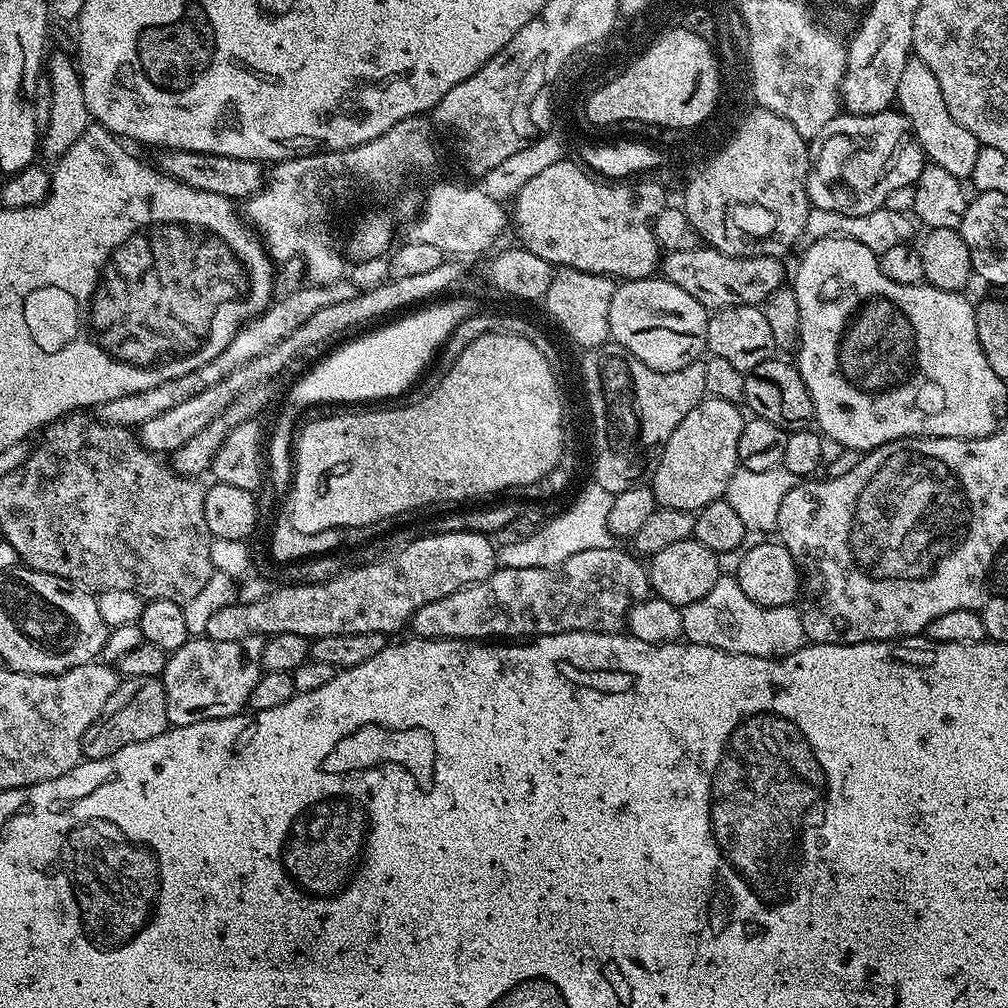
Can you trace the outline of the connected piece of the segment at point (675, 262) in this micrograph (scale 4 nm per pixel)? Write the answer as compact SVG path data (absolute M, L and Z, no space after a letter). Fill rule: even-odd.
M697 246L690 250L669 252L662 260L662 276L674 286L686 290L698 303L709 310L728 308L732 304L763 305L779 289L785 287L783 259L774 256L731 256L711 246Z

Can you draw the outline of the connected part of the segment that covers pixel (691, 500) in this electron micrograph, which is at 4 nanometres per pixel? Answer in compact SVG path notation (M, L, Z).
M708 396L701 404L694 406L694 410L690 410L690 414L686 414L686 418L678 422L678 430L674 430L674 434L670 434L663 448L659 449L658 459L650 476L650 487L656 496L657 505L695 514L701 508L710 506L710 502L725 499L730 478L734 478L740 463L738 438L742 438L745 419L746 416L740 404L732 404L731 401L723 400L718 396Z

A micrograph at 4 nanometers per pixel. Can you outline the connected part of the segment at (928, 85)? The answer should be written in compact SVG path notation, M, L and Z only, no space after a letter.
M915 58L908 59L902 70L902 78L898 78L896 104L899 111L912 123L916 140L931 163L942 166L942 170L950 170L950 174L955 176L971 177L982 145L974 138L974 134L970 134L970 130L966 130L966 126L959 124L950 114L946 98L942 98L942 86L938 86L938 78L934 78L934 70L930 70L926 62Z

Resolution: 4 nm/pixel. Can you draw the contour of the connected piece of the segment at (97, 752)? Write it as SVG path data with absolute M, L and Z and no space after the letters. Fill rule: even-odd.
M161 677L124 678L119 686L110 694L102 714L86 730L82 738L82 756L84 760L106 758L117 752L122 746L130 746L134 742L146 742L146 738L154 738L169 727L166 718L166 690Z

